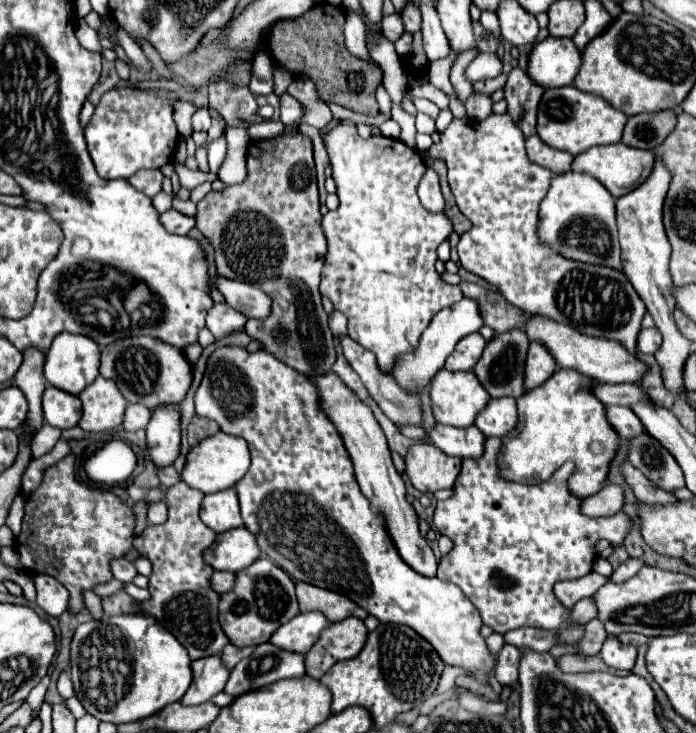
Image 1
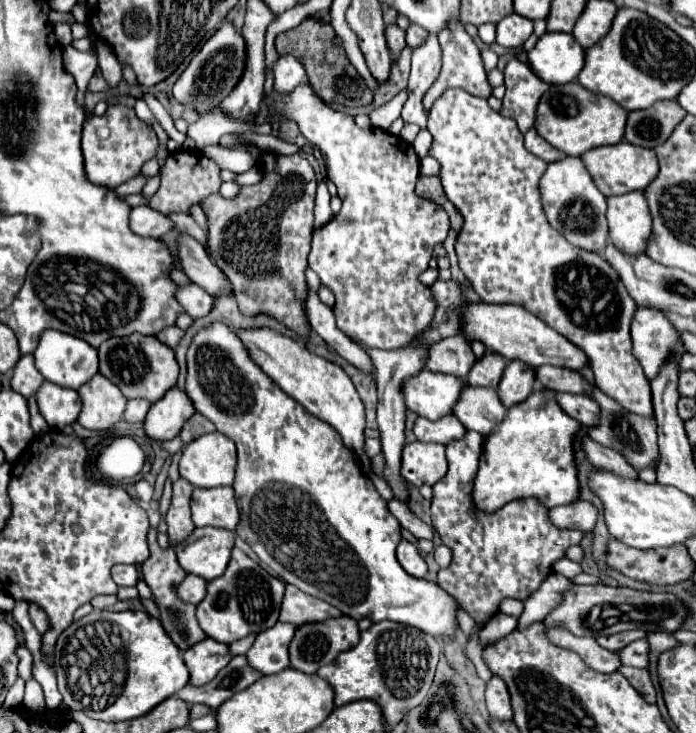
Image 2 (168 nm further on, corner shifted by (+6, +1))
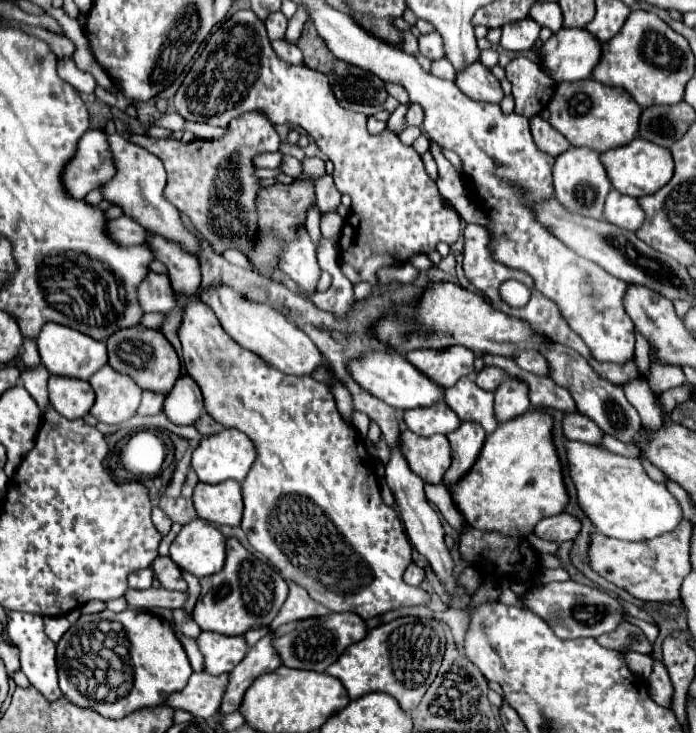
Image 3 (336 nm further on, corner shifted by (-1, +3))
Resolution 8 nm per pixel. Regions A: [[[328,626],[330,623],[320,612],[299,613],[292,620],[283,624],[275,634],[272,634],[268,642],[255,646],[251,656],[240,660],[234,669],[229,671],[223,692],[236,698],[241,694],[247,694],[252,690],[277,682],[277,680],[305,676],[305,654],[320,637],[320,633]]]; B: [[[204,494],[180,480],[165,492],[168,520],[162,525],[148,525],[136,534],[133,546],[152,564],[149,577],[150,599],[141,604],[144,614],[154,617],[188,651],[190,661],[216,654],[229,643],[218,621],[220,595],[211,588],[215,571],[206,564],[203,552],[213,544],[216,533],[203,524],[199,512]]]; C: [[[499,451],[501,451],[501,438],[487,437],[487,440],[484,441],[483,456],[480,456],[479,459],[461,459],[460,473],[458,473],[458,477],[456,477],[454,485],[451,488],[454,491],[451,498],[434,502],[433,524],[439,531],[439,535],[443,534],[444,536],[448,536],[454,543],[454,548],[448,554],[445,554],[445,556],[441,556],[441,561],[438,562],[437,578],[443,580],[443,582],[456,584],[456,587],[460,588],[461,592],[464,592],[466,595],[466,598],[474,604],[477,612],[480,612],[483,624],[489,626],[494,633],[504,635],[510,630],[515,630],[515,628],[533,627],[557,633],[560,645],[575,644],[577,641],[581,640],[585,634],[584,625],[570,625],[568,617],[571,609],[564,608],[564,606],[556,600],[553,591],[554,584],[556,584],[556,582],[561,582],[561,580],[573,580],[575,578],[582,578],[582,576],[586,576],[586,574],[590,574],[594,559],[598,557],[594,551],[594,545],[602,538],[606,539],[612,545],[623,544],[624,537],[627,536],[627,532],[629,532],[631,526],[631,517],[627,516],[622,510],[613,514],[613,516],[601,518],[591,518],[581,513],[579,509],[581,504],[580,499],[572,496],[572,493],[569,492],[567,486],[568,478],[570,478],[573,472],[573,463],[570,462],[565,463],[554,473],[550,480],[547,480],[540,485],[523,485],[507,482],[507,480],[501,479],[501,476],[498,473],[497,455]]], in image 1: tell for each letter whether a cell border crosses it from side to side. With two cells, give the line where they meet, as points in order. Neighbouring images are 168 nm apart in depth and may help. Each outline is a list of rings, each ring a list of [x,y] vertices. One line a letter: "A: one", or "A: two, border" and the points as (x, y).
A: two, border (268, 643), (286, 650), (304, 655)
B: one
C: one

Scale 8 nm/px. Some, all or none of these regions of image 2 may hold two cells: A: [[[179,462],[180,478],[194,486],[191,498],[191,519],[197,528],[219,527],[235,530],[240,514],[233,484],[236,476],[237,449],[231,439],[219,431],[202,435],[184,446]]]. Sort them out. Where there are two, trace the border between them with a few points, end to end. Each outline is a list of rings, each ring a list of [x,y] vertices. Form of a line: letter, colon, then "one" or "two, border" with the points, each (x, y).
A: two, border (232, 486), (221, 485), (208, 488), (194, 488)

